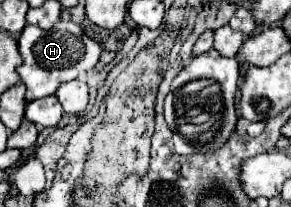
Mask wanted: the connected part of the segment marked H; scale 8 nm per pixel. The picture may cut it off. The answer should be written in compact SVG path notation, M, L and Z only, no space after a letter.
M57 21L49 31L43 31L35 25L27 25L17 39L17 47L23 57L23 65L17 69L17 73L27 87L27 101L53 95L59 83L77 79L81 71L91 71L101 55L101 45L87 37L83 29L73 21Z

